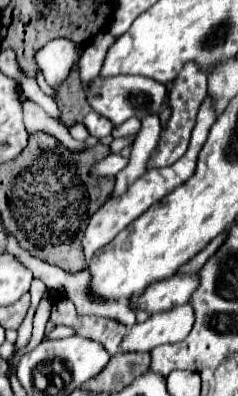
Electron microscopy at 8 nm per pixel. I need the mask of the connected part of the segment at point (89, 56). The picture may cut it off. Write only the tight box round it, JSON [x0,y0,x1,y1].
[79,31,113,91]

